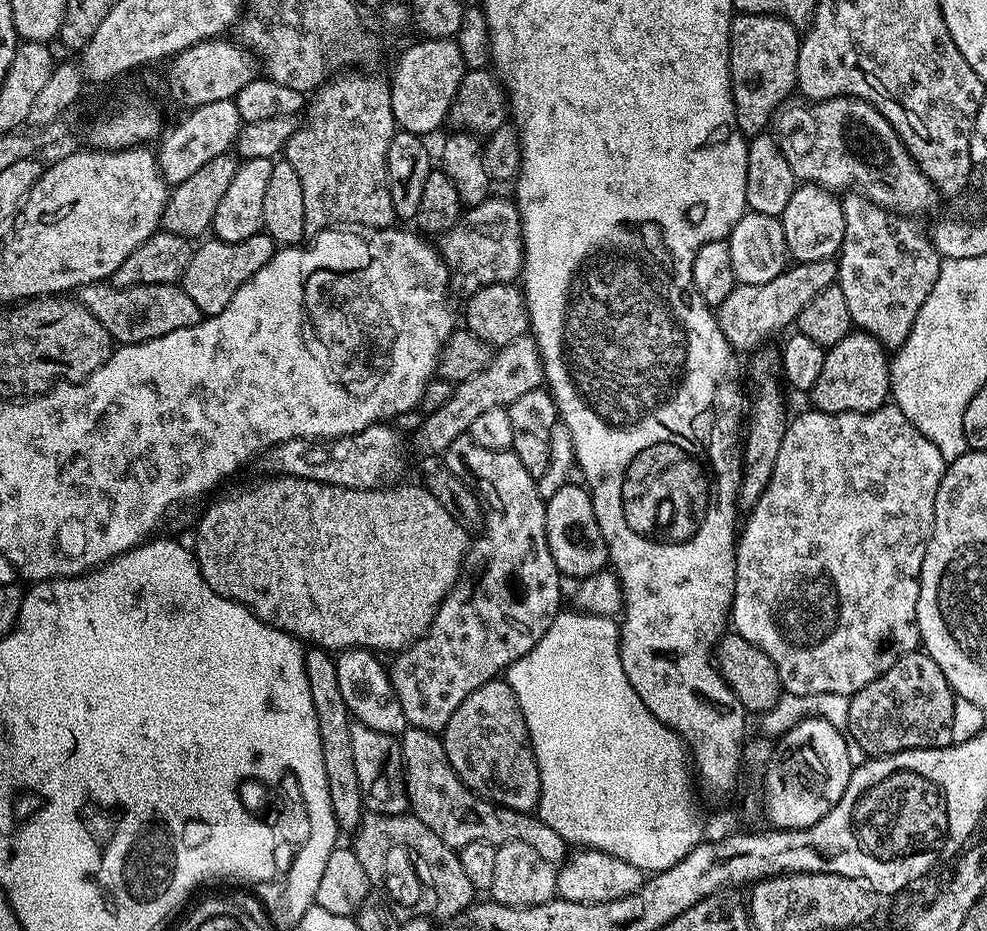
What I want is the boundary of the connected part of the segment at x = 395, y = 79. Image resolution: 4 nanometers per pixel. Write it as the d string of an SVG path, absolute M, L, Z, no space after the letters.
M420 38L417 41L417 44L410 45L397 58L388 93L397 125L405 132L428 138L431 132L438 131L443 124L446 124L448 111L452 109L452 104L460 90L466 65L462 58L462 50L456 44L455 39Z

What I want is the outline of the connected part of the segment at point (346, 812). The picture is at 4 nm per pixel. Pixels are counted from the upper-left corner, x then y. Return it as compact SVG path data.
M309 647L304 654L306 680L310 682L310 698L314 698L314 710L318 718L318 734L322 738L322 762L326 762L326 782L330 786L330 806L334 810L337 829L341 833L355 833L366 815L362 786L358 786L358 773L354 770L354 749L351 748L350 726L353 721L346 702L342 702L342 690L338 686L336 656L329 649Z

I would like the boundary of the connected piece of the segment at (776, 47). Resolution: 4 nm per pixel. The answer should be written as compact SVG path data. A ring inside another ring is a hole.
M737 15L730 38L730 78L736 121L745 137L761 135L773 123L778 109L796 88L801 33L781 16Z

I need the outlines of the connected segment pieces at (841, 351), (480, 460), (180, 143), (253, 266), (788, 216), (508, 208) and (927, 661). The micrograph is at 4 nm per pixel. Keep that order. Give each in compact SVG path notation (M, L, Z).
M853 330L825 351L822 375L814 382L810 399L822 412L873 412L889 403L891 391L889 353L869 332Z
M467 434L450 442L450 446L442 454L442 464L454 474L471 481L483 503L486 515L482 531L475 537L466 557L469 569L480 569L473 574L469 584L457 583L441 602L434 622L428 627L428 633L395 653L391 657L392 668L390 664L392 685L398 694L398 700L402 702L402 710L409 725L437 734L443 733L446 722L450 722L450 714L454 714L454 710L458 710L458 706L462 706L462 702L466 702L466 698L474 694L478 686L482 686L487 680L497 679L544 637L548 627L556 620L556 613L562 608L562 577L548 545L544 509L546 501L540 496L537 477L526 470L515 452L488 450Z
M233 99L203 104L191 109L187 115L188 117L168 137L165 135L159 141L160 172L164 175L164 181L170 186L185 182L186 178L197 173L206 162L216 158L218 154L229 151L235 145L243 124Z
M263 230L242 242L208 239L201 248L199 245L193 251L190 266L186 266L182 277L182 287L186 294L190 294L194 306L198 306L205 317L222 314L236 291L247 280L254 278L254 274L258 274L258 270L262 270L262 266L266 266L266 262L270 262L270 258L278 250L276 241Z
M801 183L790 194L790 202L786 202L786 210L778 217L789 257L795 263L818 262L833 259L839 253L844 241L846 218L841 197L835 192L821 188L819 184Z
M489 195L481 204L469 207L460 223L443 233L438 240L438 251L448 263L451 279L460 283L464 294L477 292L491 284L511 284L521 279L524 271L524 231L520 221L520 210L515 199Z
M923 650L907 652L901 660L894 662L894 666L890 666L890 670L886 670L877 680L867 684L849 699L846 732L851 743L860 746L872 758L915 748L945 748L952 743L955 701L956 696L934 658L930 658Z

